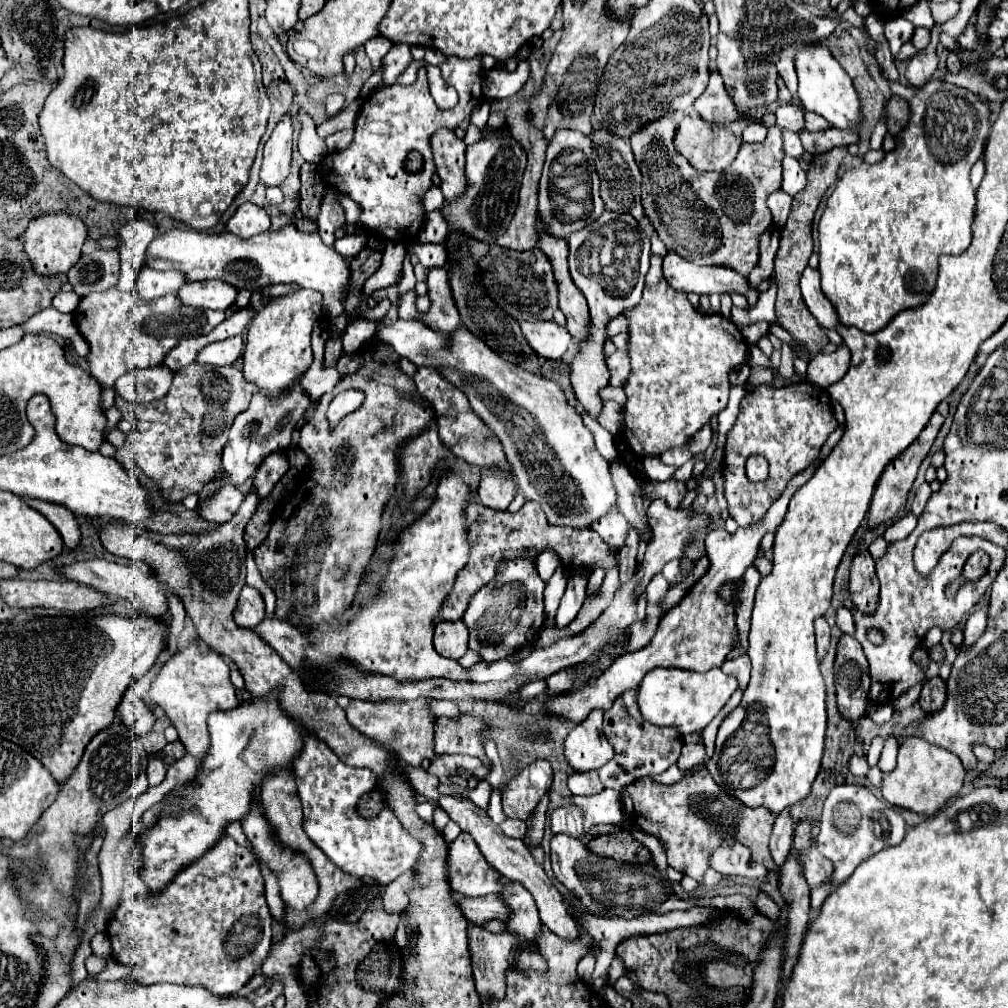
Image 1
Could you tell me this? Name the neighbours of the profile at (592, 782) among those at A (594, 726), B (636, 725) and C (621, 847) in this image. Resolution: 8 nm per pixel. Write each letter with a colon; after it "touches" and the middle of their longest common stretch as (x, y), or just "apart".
A: touches (586, 772)
B: touches (600, 779)
C: apart

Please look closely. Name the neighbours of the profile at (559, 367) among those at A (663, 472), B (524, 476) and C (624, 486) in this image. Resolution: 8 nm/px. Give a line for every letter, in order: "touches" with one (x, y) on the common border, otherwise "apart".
A: apart
B: touches (562, 389)
C: apart

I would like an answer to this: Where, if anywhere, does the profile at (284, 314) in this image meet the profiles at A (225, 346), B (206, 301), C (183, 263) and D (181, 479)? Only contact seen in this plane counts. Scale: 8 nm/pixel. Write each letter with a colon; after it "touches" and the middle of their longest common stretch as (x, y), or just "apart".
A: touches (243, 349)
B: apart
C: touches (320, 293)
D: touches (248, 381)

